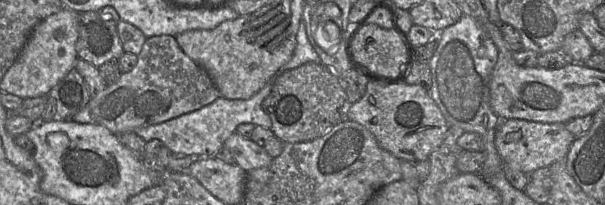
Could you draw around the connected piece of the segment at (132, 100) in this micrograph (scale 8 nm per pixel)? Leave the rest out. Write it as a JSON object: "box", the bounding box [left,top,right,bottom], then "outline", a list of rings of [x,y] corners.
{"box":[88,35,220,134],"outline":[[[159,35],[146,39],[137,55],[135,67],[122,73],[116,83],[91,97],[88,107],[95,123],[120,134],[193,112],[220,96],[207,72],[183,52],[175,37]]]}

